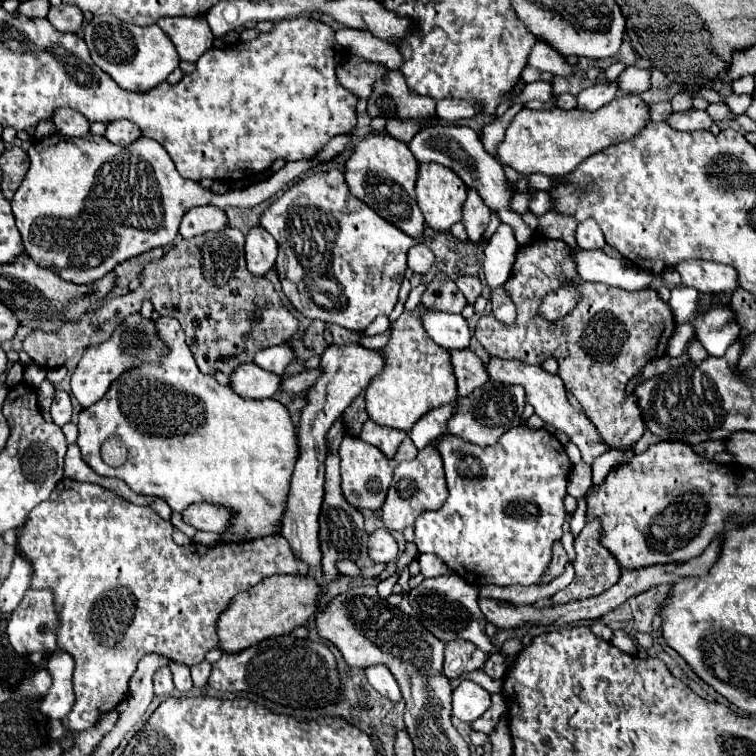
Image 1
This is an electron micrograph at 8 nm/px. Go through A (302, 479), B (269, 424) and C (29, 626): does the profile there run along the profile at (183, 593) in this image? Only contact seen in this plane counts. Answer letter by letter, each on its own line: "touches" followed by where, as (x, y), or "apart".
A: touches (293, 551)
B: touches (261, 537)
C: touches (55, 610)

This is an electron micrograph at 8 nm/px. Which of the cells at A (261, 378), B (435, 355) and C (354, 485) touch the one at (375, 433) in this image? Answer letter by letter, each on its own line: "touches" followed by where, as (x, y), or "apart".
A: apart
B: touches (387, 426)
C: touches (375, 448)

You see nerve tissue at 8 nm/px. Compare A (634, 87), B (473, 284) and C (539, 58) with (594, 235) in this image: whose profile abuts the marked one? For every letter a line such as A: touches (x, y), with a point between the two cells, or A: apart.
A: apart
B: apart
C: apart

